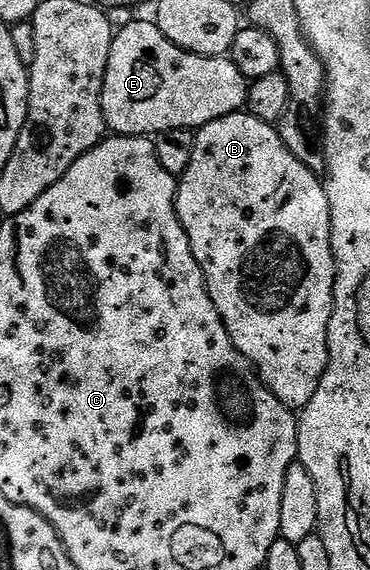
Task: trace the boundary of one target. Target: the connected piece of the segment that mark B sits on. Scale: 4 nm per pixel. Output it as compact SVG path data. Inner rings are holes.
M241 111L231 113L222 119L214 119L201 129L195 130L194 159L190 159L190 167L179 174L176 187L176 214L190 239L190 247L194 251L194 259L204 272L204 282L210 291L210 299L214 299L214 307L218 307L218 315L222 315L222 323L238 351L252 364L260 381L280 402L293 411L303 411L314 399L314 391L318 391L318 383L328 366L328 328L332 318L332 302L336 299L336 260L332 250L332 220L330 219L330 203L328 192L324 189L324 181L317 174L309 171L304 164L282 143L276 125L262 123L252 113Z

